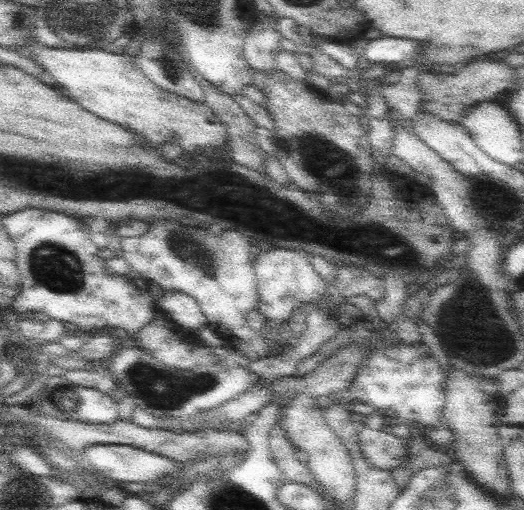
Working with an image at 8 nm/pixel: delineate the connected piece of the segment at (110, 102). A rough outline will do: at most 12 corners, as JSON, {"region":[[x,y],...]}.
{"region":[[49,47],[27,56],[83,109],[157,150],[229,148],[207,104],[155,85],[134,57]]}

